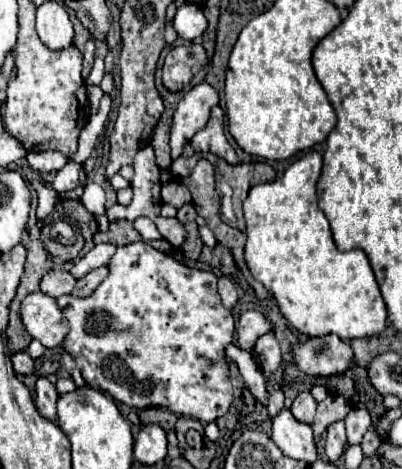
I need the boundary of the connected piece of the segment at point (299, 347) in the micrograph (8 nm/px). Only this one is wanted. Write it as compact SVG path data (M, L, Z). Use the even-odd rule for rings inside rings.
M337 334L313 336L291 348L297 368L309 376L343 374L353 362L353 350Z

